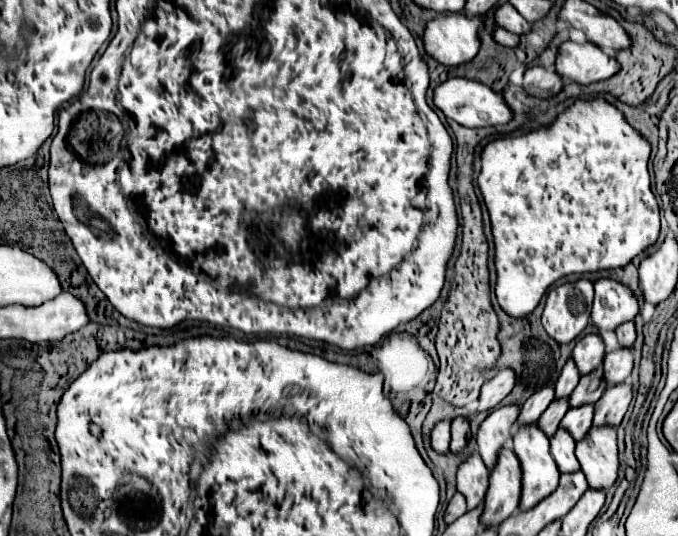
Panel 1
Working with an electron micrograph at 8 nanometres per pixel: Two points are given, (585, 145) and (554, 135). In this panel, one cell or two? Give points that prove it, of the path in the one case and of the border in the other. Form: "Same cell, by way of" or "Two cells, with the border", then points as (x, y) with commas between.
Same cell, by way of (572, 135)

